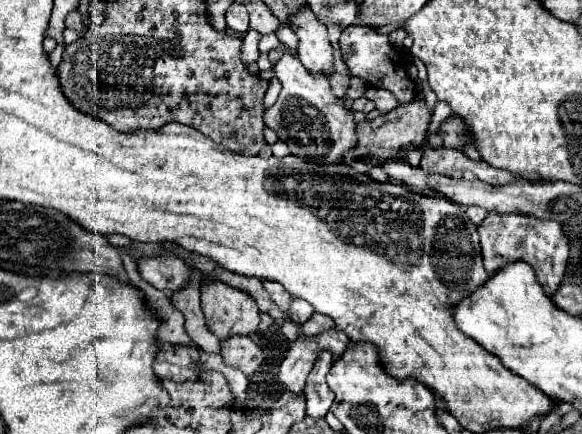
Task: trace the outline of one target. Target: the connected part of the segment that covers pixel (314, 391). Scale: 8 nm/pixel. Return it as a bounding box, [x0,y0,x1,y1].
[305,350,333,418]

